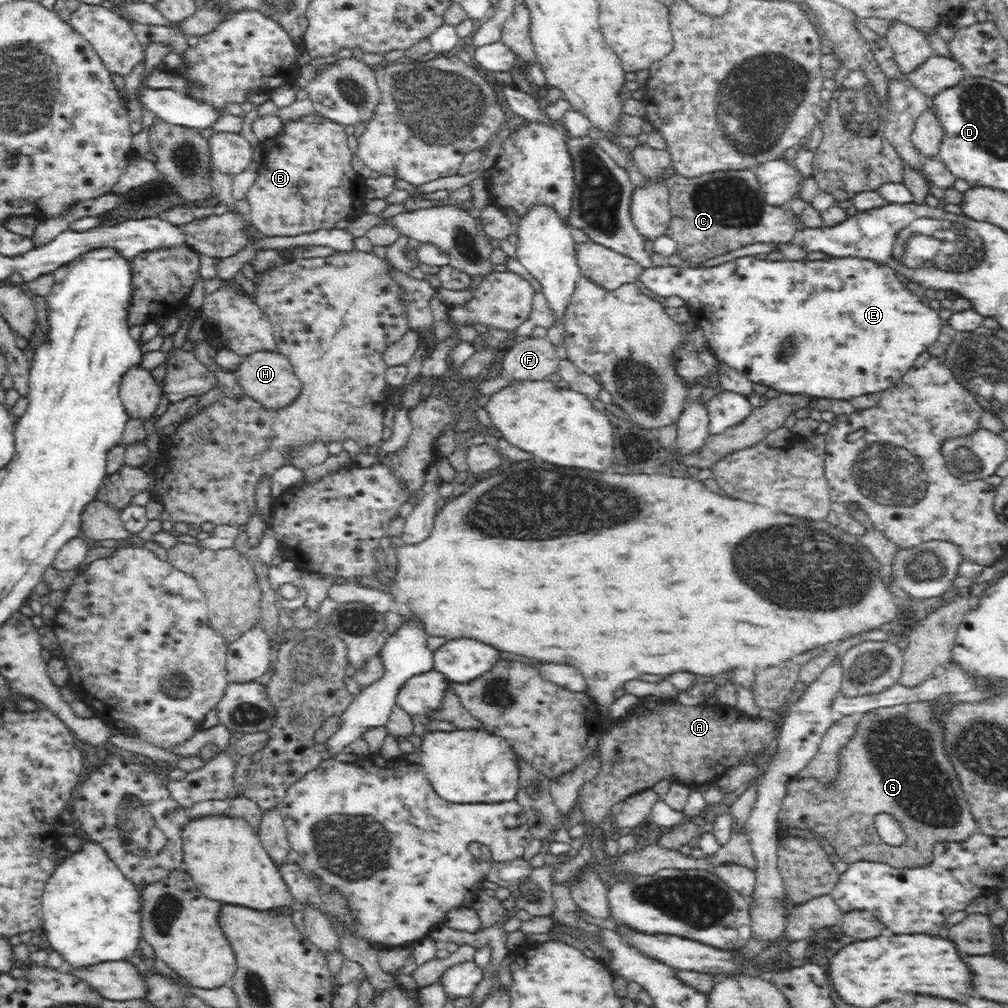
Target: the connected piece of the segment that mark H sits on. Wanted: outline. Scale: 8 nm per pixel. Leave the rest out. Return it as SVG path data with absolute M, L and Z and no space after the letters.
M260 351L246 355L241 358L240 364L233 373L242 392L270 411L279 411L292 406L300 398L303 389L302 381L295 375L288 357L279 352Z

